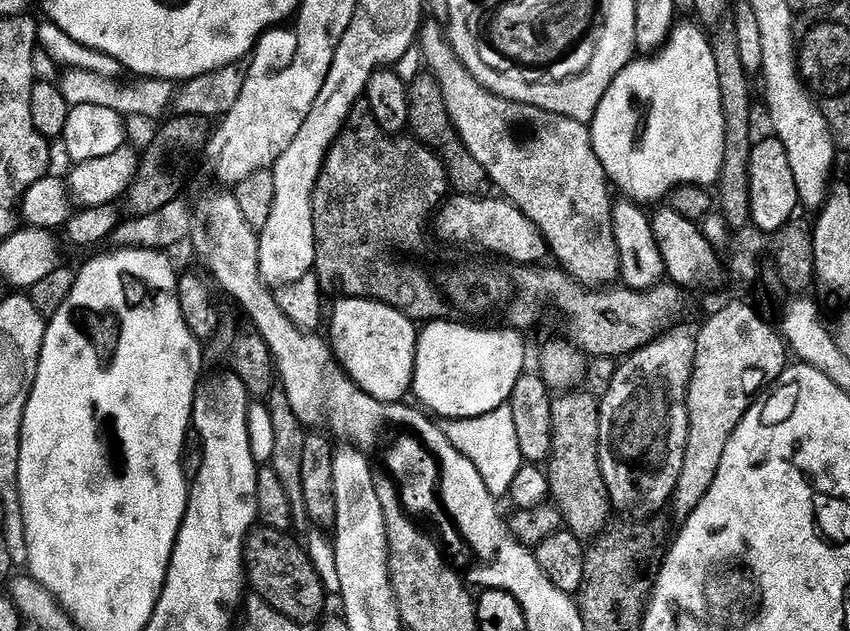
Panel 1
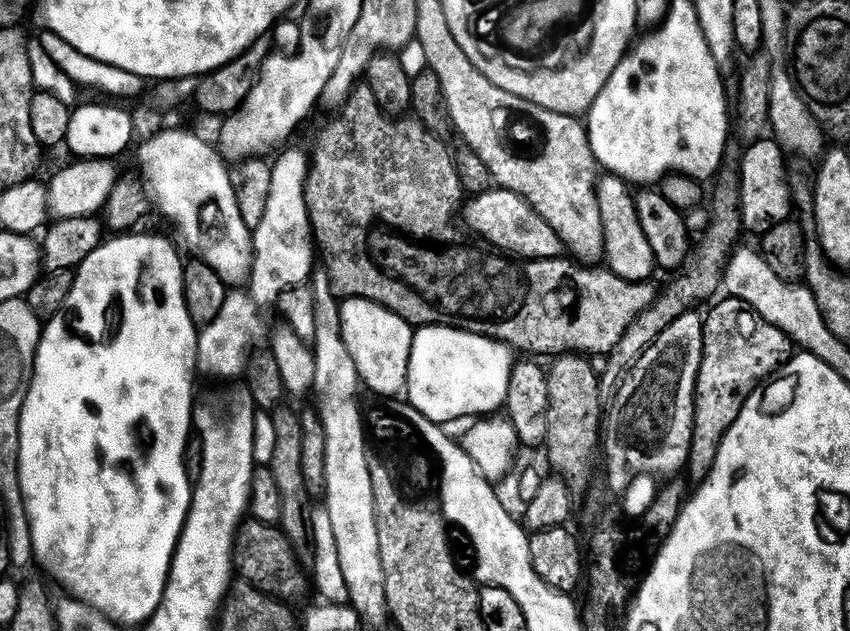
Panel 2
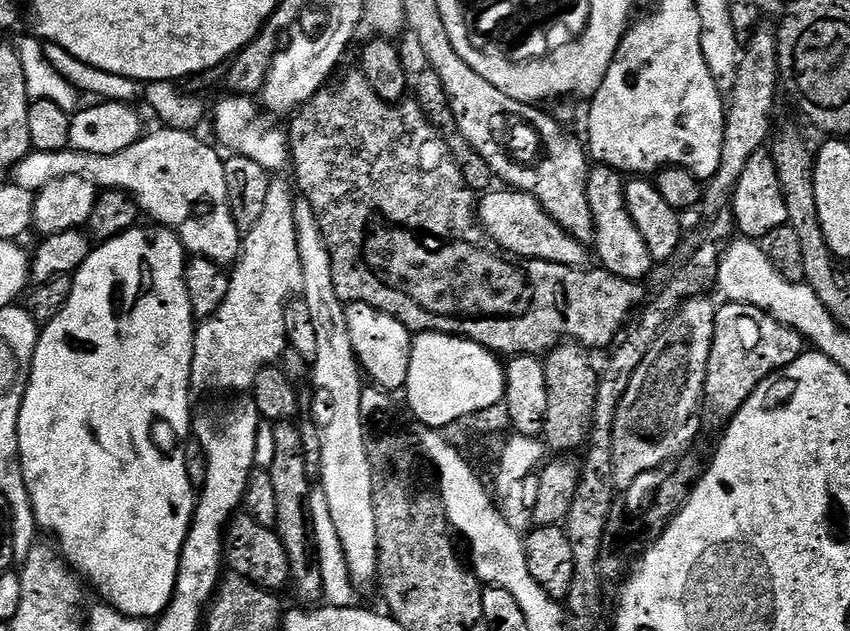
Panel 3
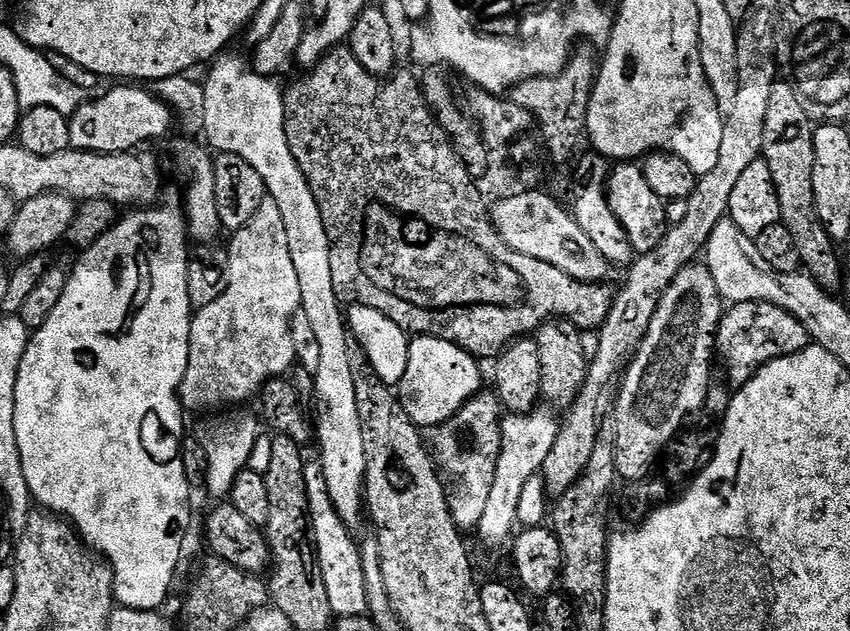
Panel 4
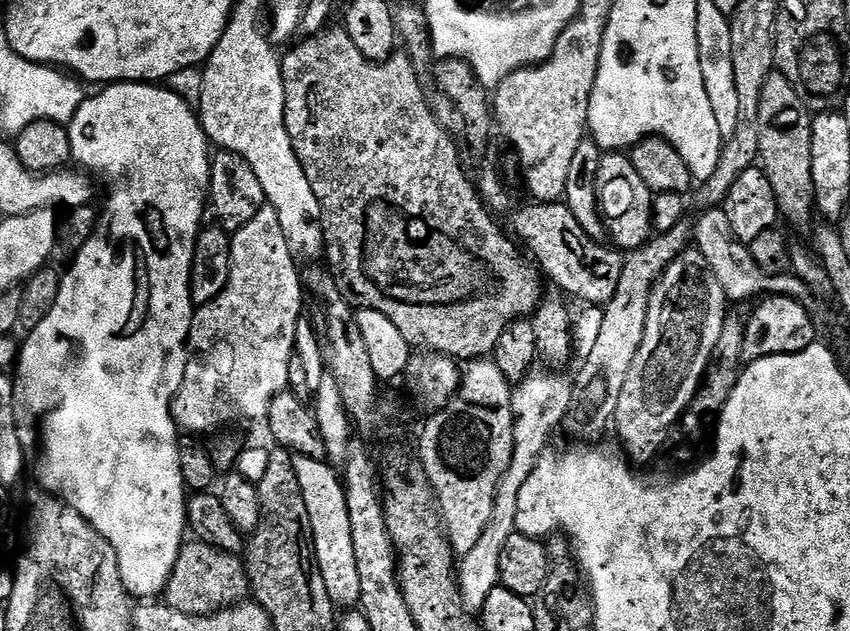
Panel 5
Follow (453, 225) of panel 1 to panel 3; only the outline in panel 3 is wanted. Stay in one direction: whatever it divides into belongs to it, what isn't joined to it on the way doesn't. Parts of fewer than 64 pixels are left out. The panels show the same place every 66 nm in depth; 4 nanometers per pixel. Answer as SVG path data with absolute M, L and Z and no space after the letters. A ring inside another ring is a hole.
M489 190L479 197L478 200L478 219L484 227L488 237L494 242L498 242L498 246L502 246L507 252L511 252L513 256L519 256L525 260L548 260L551 264L565 264L571 268L582 268L589 263L590 252L588 252L583 243L570 235L566 230L562 230L562 226L558 226L558 222L554 222L554 218L550 218L550 214L546 214L546 210L540 203L534 199L529 192L517 192L515 190L504 190L508 192L496 192L497 190Z

